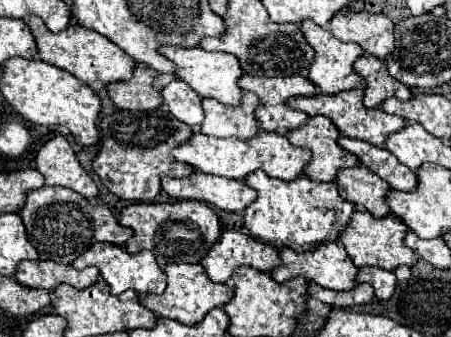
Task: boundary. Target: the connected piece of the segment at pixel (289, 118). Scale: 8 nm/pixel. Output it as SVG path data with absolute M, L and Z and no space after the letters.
M243 76L239 80L239 86L243 90L249 90L249 92L255 92L261 100L263 100L263 106L255 112L257 116L257 122L259 122L259 128L265 130L265 132L279 132L281 136L287 136L291 130L297 130L301 128L303 124L307 124L309 116L305 112L297 112L293 108L287 108L287 100L293 98L293 96L313 96L317 92L317 88L307 80L307 76L289 76L289 78L259 78L259 76Z

